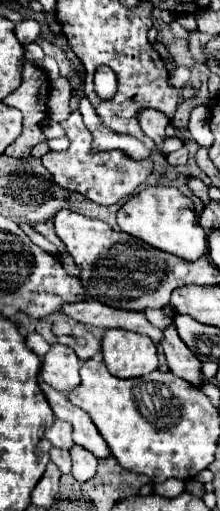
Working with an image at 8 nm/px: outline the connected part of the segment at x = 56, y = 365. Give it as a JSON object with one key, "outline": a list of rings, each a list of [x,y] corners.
{"outline":[[[54,344],[42,358],[40,376],[58,392],[70,392],[80,384],[80,360],[70,346]]]}

